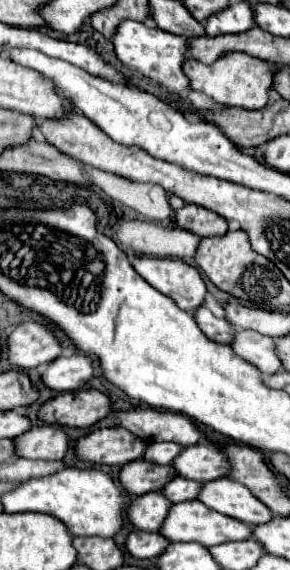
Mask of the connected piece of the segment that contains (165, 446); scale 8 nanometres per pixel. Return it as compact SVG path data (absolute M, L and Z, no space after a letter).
M149 443L143 459L159 465L171 465L181 451L183 447L179 447L179 443Z

